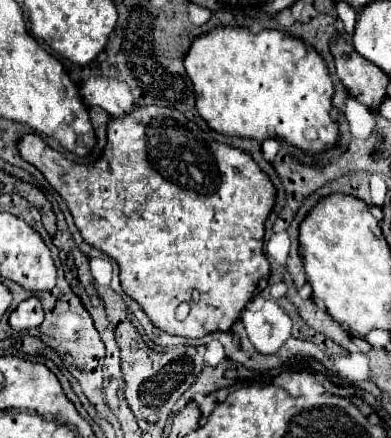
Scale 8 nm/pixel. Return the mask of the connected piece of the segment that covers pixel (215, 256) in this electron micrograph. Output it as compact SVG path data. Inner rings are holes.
M138 106L128 116L112 118L110 124L108 124L108 144L104 148L104 154L98 162L88 164L88 166L70 162L58 150L52 150L50 146L46 146L36 134L28 134L20 140L20 154L22 154L24 160L34 164L44 174L44 178L52 184L52 188L64 198L64 202L68 204L68 208L72 212L72 218L74 218L74 222L80 230L82 238L90 246L102 250L104 254L108 254L110 258L114 258L118 262L122 290L142 306L146 316L152 320L152 324L156 328L160 328L162 332L168 332L168 334L174 334L174 336L184 336L184 338L202 338L204 334L216 332L216 330L230 332L232 324L236 320L240 320L240 314L242 314L244 306L250 300L254 300L268 286L270 262L264 256L264 222L266 222L266 218L270 216L272 208L274 208L276 188L270 182L268 174L252 160L250 154L246 154L238 148L220 144L220 142L212 140L210 136L206 136L204 132L192 128L190 120L182 112L178 112L174 108L162 108L162 106ZM180 304L190 306L190 312L188 312L186 318L178 318L178 314L176 314Z

